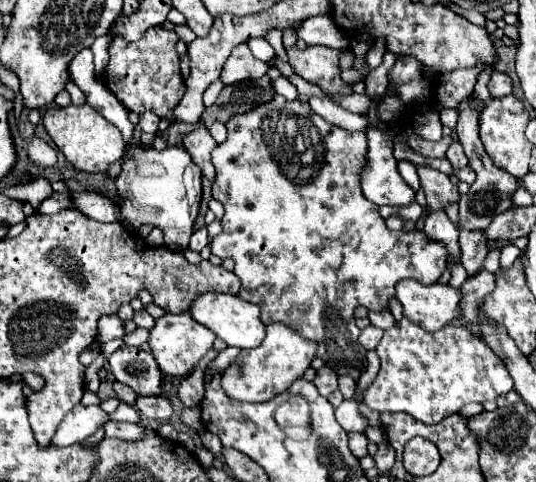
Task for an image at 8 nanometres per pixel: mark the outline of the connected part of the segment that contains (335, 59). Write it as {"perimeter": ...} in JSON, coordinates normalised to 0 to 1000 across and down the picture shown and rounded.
{"perimeter":[[[575,95],[567,108],[545,100],[537,108],[537,129],[556,158],[582,174],[593,174],[601,187],[619,195],[653,195],[653,174],[634,166],[632,122],[642,110],[659,110],[657,98],[619,102],[608,95]]]}

